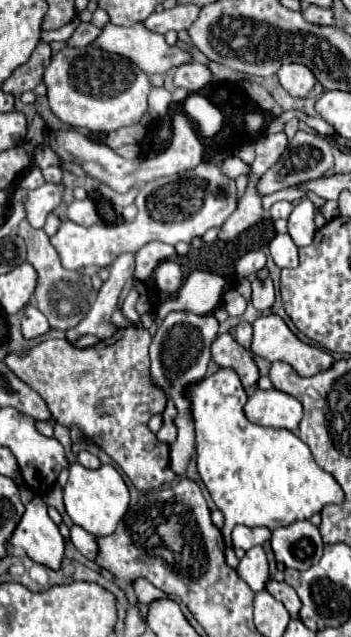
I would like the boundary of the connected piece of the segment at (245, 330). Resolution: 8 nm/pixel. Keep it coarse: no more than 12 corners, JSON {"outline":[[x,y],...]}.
{"outline":[[240,321],[236,341],[250,351],[252,325]]}

